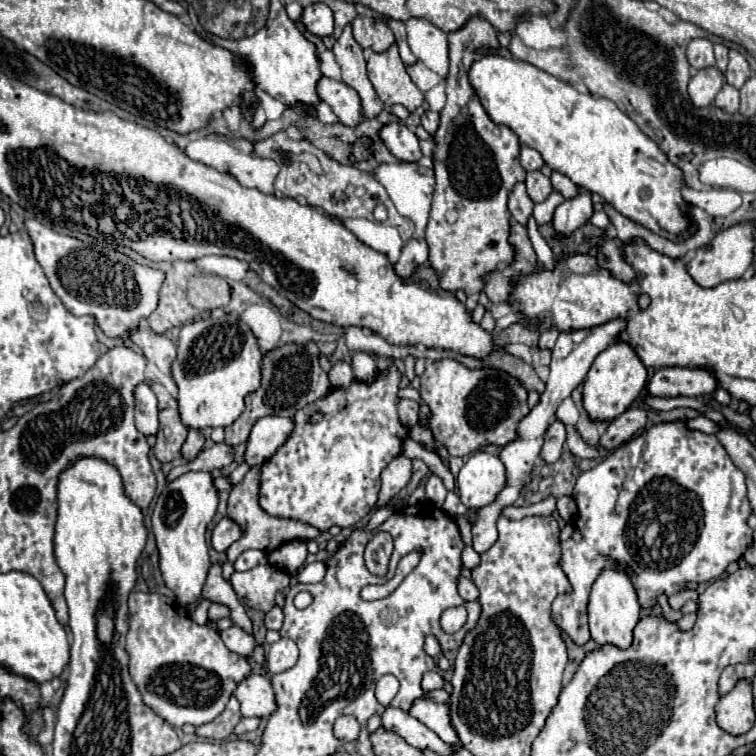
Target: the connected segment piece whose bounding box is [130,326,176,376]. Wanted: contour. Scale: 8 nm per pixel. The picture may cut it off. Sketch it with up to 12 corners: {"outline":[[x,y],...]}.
{"outline":[[146,326],[130,334],[162,374],[172,376],[176,344]]}

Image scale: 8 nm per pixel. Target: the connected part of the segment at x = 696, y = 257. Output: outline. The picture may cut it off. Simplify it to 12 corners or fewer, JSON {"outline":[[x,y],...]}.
{"outline":[[750,224],[718,232],[690,254],[696,284],[742,278],[752,264]]}

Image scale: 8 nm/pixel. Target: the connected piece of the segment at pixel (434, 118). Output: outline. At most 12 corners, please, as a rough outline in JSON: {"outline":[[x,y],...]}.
{"outline":[[426,110],[422,114],[422,126],[434,134],[438,130],[438,112]]}

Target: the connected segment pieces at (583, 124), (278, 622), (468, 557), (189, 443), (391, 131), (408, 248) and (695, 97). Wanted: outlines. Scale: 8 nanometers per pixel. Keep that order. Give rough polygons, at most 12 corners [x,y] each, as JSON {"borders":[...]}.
{"borders":[[[514,58],[484,110],[632,222],[692,236],[684,172],[614,102]],[[274,606],[266,618],[264,626],[268,630],[282,628],[282,610]],[[466,546],[462,552],[462,564],[468,570],[480,564],[480,556],[472,546]],[[190,428],[182,456],[194,460],[204,448],[206,436]],[[386,124],[380,138],[398,160],[422,158],[418,138],[406,124]],[[410,238],[396,262],[398,276],[408,278],[428,262],[424,238]],[[716,66],[702,68],[690,80],[688,94],[702,108],[714,102],[724,84]]]}

